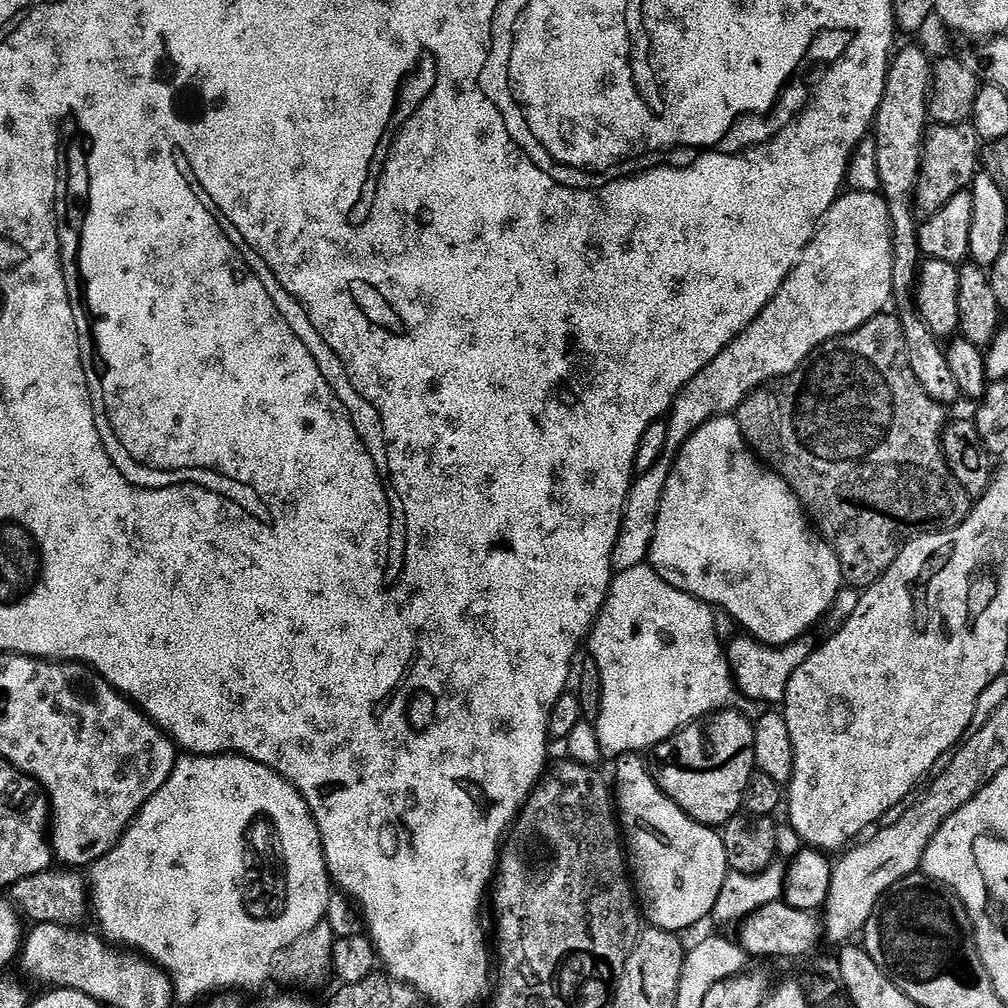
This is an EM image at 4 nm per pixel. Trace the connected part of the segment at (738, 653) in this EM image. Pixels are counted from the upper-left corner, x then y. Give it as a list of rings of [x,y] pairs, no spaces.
[[[805,634],[789,644],[775,646],[764,644],[755,636],[739,635],[731,643],[728,642],[725,649],[725,656],[728,659],[728,665],[732,668],[737,691],[750,700],[768,704],[766,706],[783,703],[789,678],[815,651],[816,641],[814,642],[812,635]]]

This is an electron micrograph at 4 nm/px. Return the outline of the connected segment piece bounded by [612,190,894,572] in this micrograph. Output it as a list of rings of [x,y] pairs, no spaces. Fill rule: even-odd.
[[[845,191],[839,200],[832,203],[832,208],[825,214],[816,229],[816,237],[806,246],[802,258],[794,270],[782,282],[778,294],[764,307],[762,314],[744,330],[741,336],[734,339],[706,366],[695,378],[684,387],[672,403],[667,417],[668,437],[664,457],[648,472],[637,475],[632,482],[628,495],[628,509],[622,518],[622,530],[614,546],[612,567],[616,572],[631,570],[633,566],[645,563],[651,557],[654,530],[658,526],[658,510],[662,506],[662,494],[666,490],[668,475],[676,461],[680,447],[691,438],[705,422],[715,416],[727,416],[735,413],[740,403],[749,394],[761,388],[769,380],[790,374],[800,367],[817,348],[826,342],[837,340],[840,336],[858,330],[870,318],[889,307],[888,299],[893,299],[892,290],[892,219],[888,213],[888,202],[880,192]]]

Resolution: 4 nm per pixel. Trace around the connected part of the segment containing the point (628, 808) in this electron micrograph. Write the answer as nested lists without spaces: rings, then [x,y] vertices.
[[[629,754],[617,764],[620,765],[616,768],[614,796],[618,801],[618,823],[626,845],[626,863],[630,869],[638,907],[643,919],[651,927],[683,933],[683,928],[692,928],[699,920],[708,920],[713,915],[719,891],[730,871],[723,838],[715,827],[700,824],[690,818],[660,789],[658,782],[652,777],[649,761],[643,755]]]

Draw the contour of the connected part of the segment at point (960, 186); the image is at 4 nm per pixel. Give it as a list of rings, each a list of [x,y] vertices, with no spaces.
[[[932,124],[924,133],[924,148],[920,151],[920,173],[916,183],[914,208],[921,217],[938,214],[954,194],[971,189],[972,179],[980,168],[982,141],[979,134],[966,124]]]

